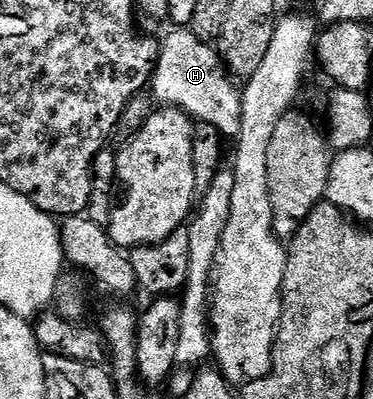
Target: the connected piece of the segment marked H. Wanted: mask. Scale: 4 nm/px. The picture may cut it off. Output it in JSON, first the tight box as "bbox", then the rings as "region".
{"bbox":[150,26,242,138],"region":[[[180,26],[162,40],[160,54],[156,60],[156,69],[152,72],[150,81],[150,92],[157,101],[161,100],[161,105],[169,108],[179,108],[185,116],[193,121],[208,124],[209,129],[223,134],[228,138],[235,137],[240,131],[240,119],[242,118],[242,102],[240,101],[242,92],[239,87],[235,88],[233,77],[225,68],[225,63],[221,53],[207,40],[199,40],[195,34],[187,27]]]}

